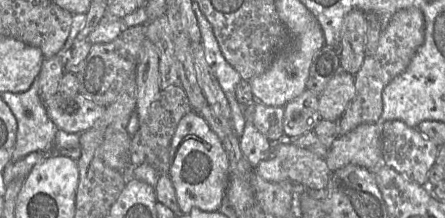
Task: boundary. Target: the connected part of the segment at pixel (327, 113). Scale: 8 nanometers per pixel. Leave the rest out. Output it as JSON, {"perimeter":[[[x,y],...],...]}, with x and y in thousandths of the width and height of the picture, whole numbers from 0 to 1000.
{"perimeter":[[[762,317],[715,450],[721,546],[760,560],[798,427],[798,349]]]}

